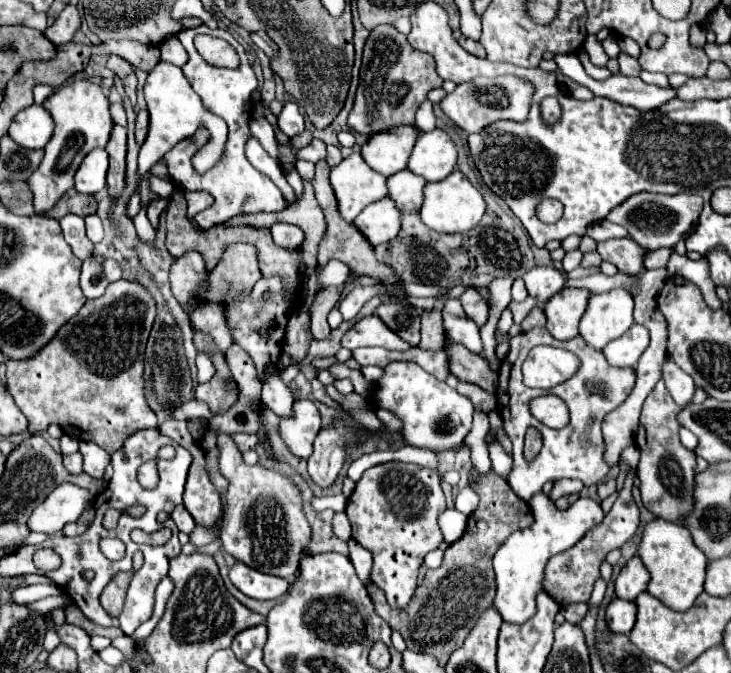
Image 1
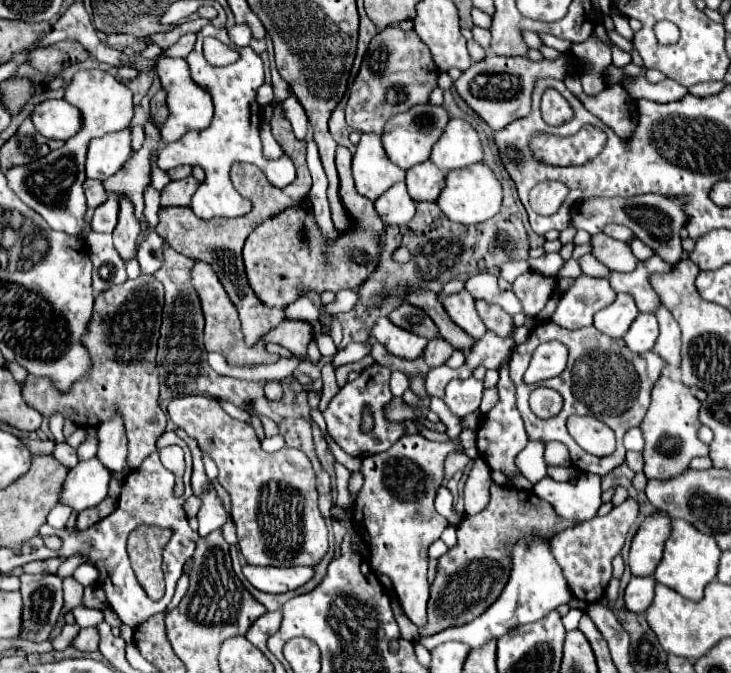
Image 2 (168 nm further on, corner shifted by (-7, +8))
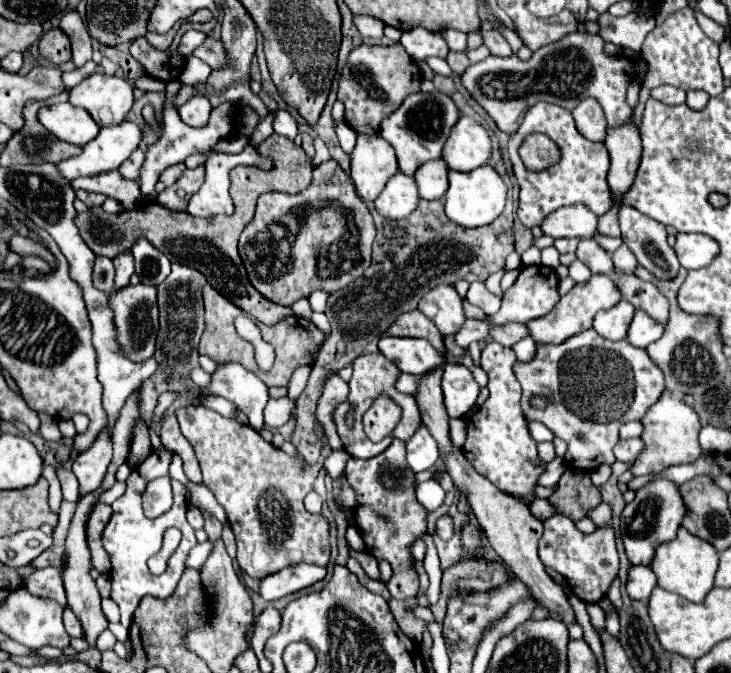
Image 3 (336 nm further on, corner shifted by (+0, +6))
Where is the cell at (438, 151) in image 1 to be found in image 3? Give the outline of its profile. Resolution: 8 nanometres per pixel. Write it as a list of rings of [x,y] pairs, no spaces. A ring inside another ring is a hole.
[[[460,116],[444,146],[442,158],[450,170],[468,172],[488,162],[492,156],[492,140],[488,130],[470,116]]]

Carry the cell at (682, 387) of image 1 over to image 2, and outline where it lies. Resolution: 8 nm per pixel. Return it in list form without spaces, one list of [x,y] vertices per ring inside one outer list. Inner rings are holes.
[[[661,306],[657,314],[659,314],[657,320],[659,320],[661,334],[659,334],[657,342],[655,342],[653,352],[659,354],[667,362],[667,366],[679,368],[679,358],[681,358],[681,342],[679,342],[679,338],[681,338],[681,330],[679,330],[677,322],[673,320],[673,316],[669,314],[669,310],[665,306]]]

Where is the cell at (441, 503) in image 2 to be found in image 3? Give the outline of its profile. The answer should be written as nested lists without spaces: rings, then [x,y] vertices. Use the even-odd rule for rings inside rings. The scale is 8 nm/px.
[[[432,480],[422,482],[416,488],[416,496],[420,498],[420,504],[426,510],[436,510],[442,504],[442,486],[438,482],[432,482]]]

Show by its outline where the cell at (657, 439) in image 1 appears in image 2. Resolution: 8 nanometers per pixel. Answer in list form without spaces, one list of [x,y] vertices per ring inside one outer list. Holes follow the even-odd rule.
[[[661,376],[651,390],[651,406],[641,422],[641,432],[645,438],[643,458],[645,458],[645,476],[669,480],[683,474],[689,468],[691,458],[705,456],[709,446],[697,438],[699,422],[699,400],[691,394],[691,390],[683,382],[675,382],[667,376]]]

